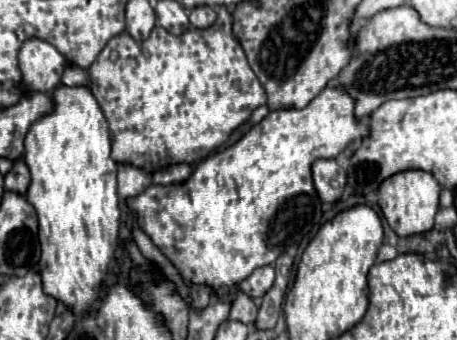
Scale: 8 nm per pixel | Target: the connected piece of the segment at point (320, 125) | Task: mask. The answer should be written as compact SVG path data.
M332 84L310 100L306 108L272 110L236 144L204 158L184 184L148 186L138 196L126 198L126 204L136 212L142 232L150 236L188 284L208 284L218 294L228 294L230 288L250 276L250 272L282 256L286 246L302 236L306 224L312 226L320 220L320 200L312 184L310 166L318 158L336 158L348 144L366 136L370 136L370 126L368 120L356 118L354 98L340 84Z

